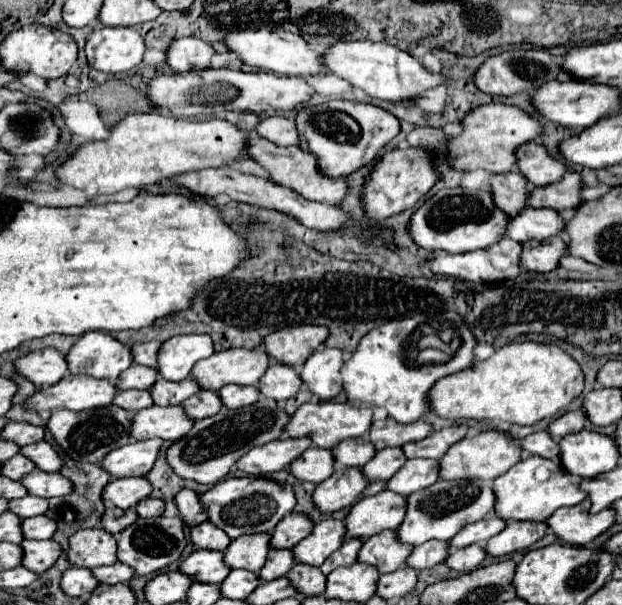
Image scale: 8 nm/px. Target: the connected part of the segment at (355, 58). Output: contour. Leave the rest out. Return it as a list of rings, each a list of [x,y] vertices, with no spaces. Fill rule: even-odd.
[[[334,42],[322,52],[322,62],[324,68],[338,78],[350,82],[354,88],[364,90],[368,96],[378,98],[378,100],[390,100],[390,102],[400,102],[400,100],[412,100],[420,92],[442,86],[444,76],[442,74],[430,74],[422,68],[422,64],[410,56],[404,50],[398,50],[396,46],[390,46],[386,42]]]

